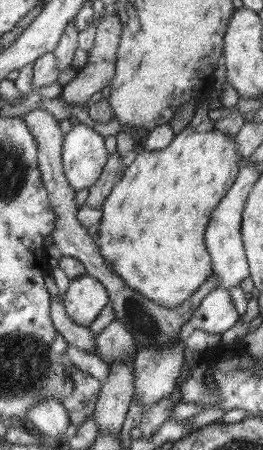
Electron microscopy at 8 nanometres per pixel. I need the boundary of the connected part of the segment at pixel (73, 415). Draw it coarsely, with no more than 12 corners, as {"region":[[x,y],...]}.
{"region":[[73,364],[61,403],[78,427],[93,415],[102,382]]}

